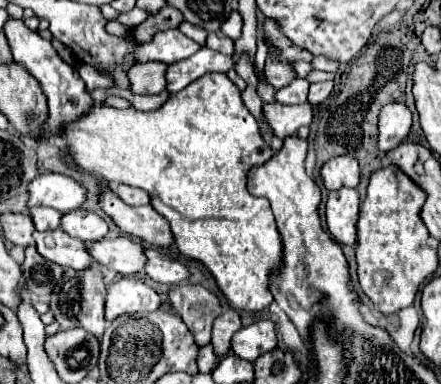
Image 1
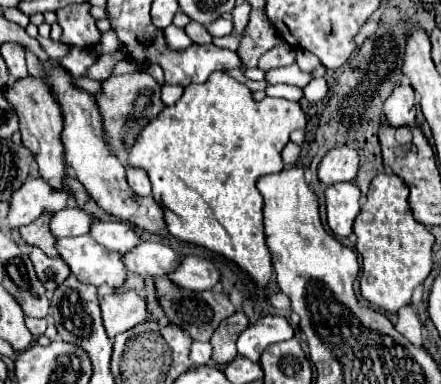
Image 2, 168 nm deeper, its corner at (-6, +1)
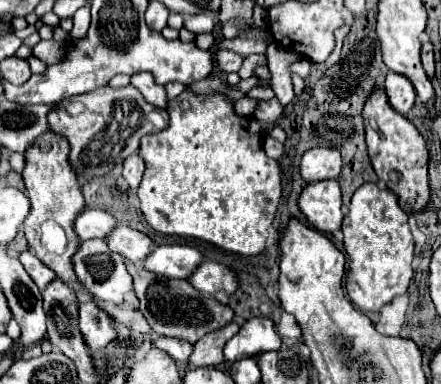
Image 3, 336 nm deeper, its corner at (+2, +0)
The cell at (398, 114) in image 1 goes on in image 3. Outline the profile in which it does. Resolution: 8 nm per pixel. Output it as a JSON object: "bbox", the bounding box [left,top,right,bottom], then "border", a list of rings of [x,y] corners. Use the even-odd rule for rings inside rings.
{"bbox":[384,71,416,115],"border":[[[390,71],[386,75],[384,85],[386,85],[386,93],[388,93],[388,99],[390,99],[392,107],[398,113],[406,115],[412,109],[412,105],[416,103],[416,91],[414,91],[412,83],[404,75],[396,75],[394,71]]]}

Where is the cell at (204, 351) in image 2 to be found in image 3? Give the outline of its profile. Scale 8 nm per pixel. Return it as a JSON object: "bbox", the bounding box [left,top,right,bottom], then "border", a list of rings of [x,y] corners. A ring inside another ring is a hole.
{"bbox":[154,337,192,363],"border":[[[156,337],[154,345],[158,349],[162,349],[164,353],[172,355],[172,359],[176,359],[176,363],[188,363],[188,357],[192,353],[192,345],[184,339],[174,339],[174,337]]]}

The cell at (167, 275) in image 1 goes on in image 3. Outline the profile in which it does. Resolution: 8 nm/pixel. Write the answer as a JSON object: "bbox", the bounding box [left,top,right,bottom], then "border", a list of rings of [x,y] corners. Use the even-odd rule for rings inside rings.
{"bbox":[190,261,238,297],"border":[[[204,261],[190,277],[190,283],[194,289],[216,295],[220,291],[224,291],[228,297],[234,295],[234,291],[238,289],[238,275],[236,271],[232,271],[230,267],[226,267],[224,263],[218,261]]]}

